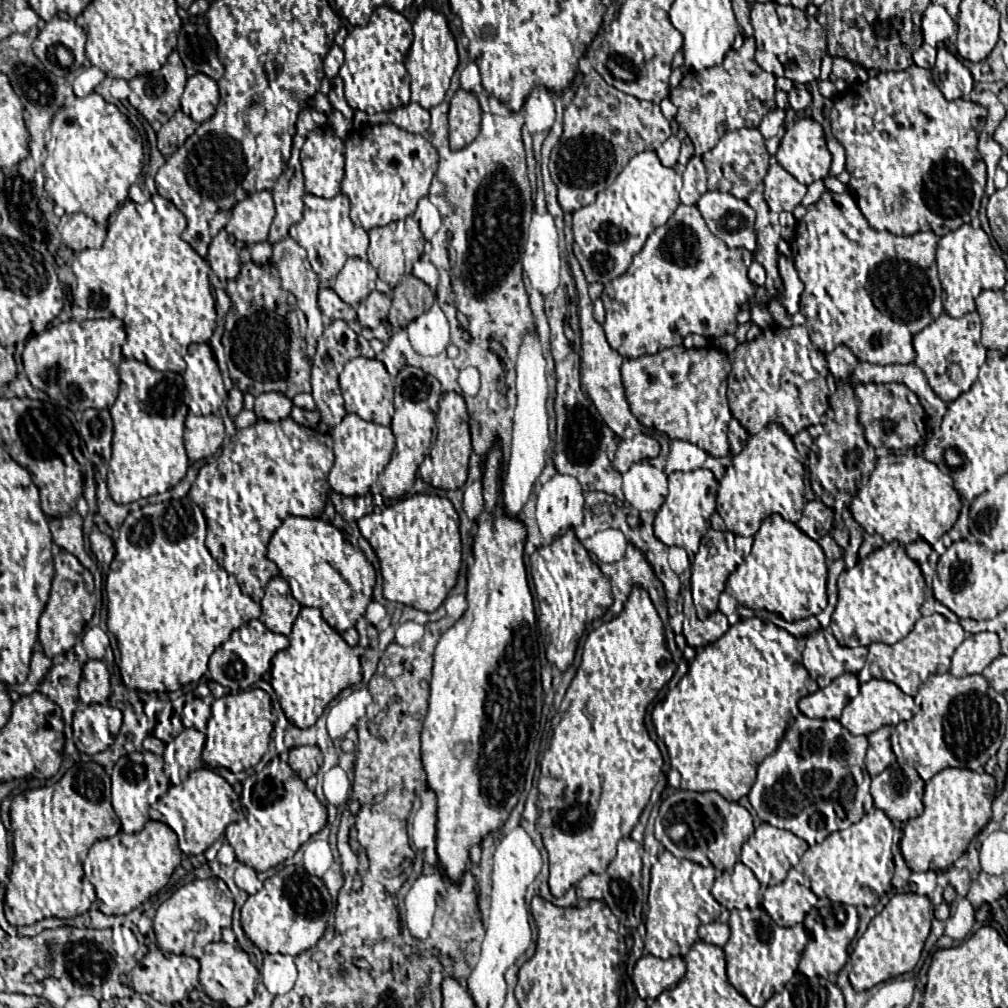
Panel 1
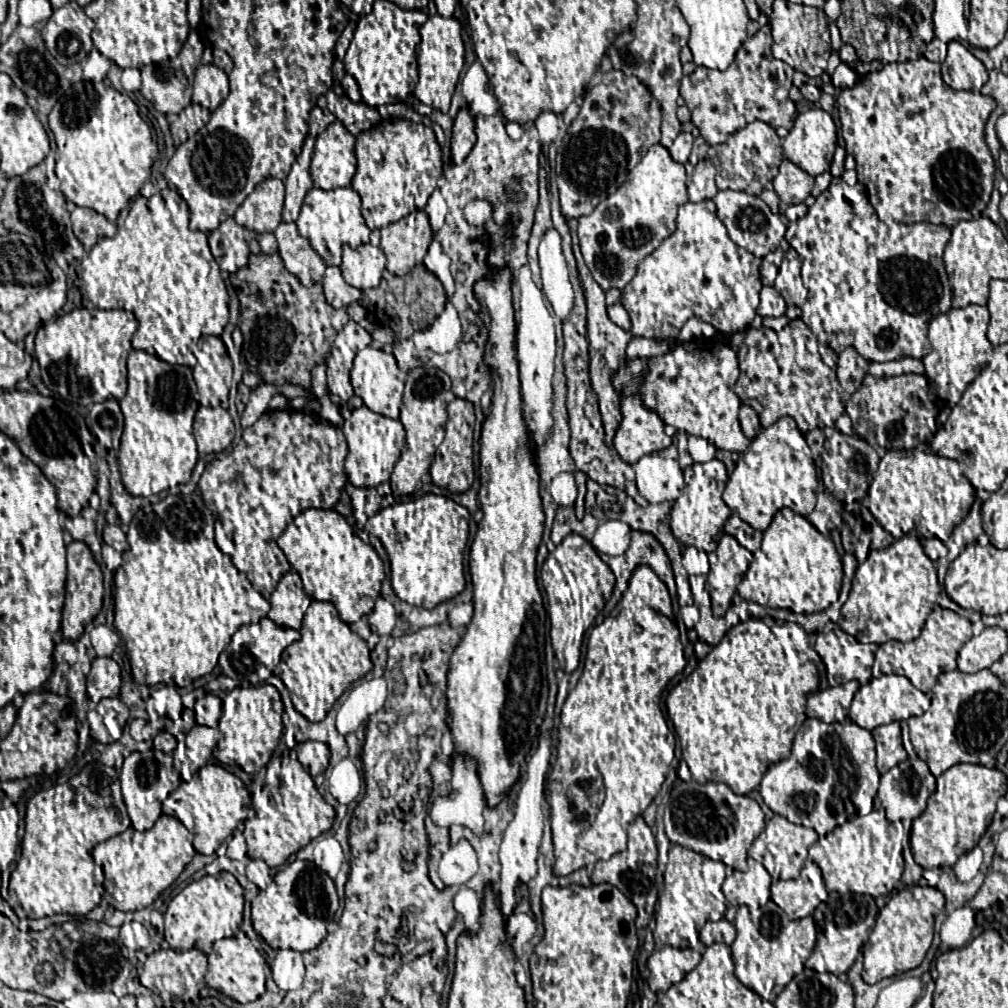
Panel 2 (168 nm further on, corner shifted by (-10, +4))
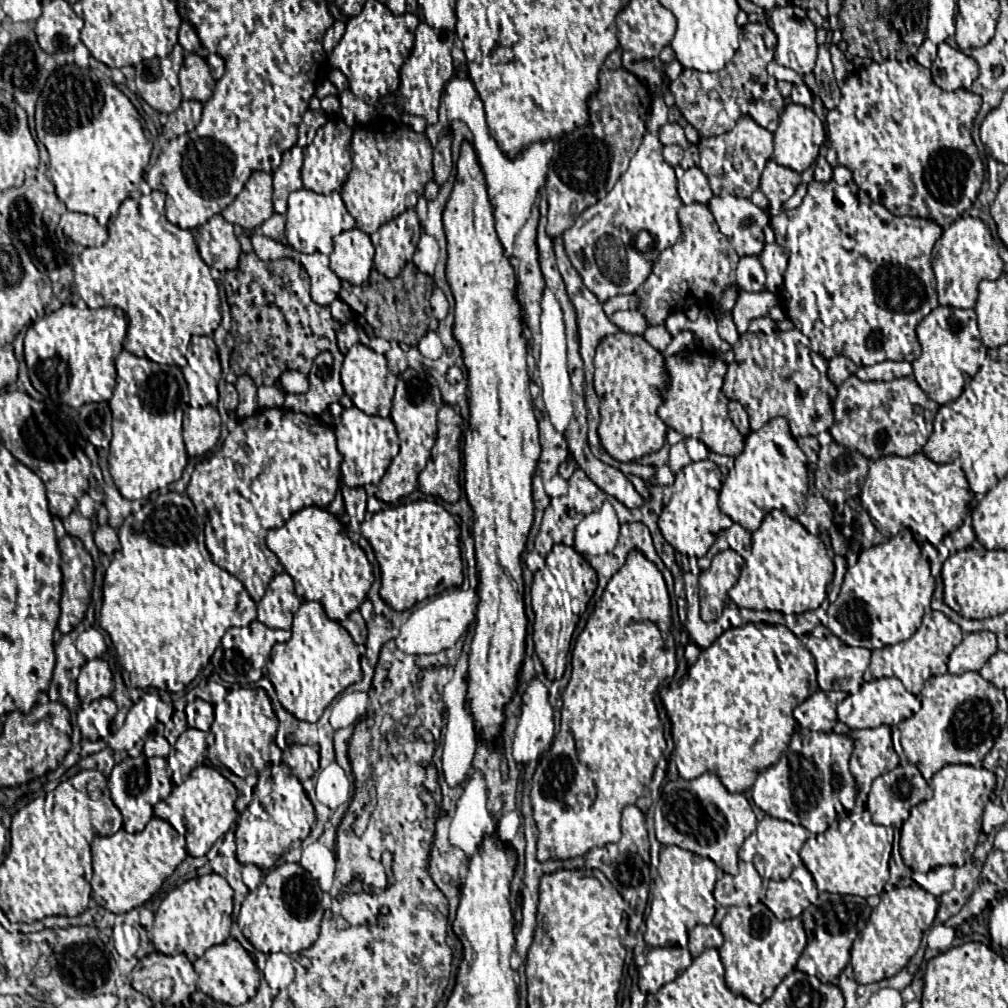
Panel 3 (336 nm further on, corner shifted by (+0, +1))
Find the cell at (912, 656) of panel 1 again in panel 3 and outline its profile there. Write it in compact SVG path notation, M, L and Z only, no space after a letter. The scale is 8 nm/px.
M926 610L924 618L922 618L922 626L914 632L912 638L882 649L871 651L871 659L868 669L874 679L882 677L896 677L902 680L902 684L906 686L908 692L912 692L914 696L920 694L924 682L930 676L936 674L944 674L946 672L946 662L950 652L962 642L962 630L958 624L954 624L948 616L944 616L942 612L934 612L934 610Z

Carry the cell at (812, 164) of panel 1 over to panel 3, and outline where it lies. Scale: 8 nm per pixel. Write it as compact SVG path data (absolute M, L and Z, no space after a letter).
M790 102L784 108L784 112L780 114L780 124L778 124L778 130L774 132L774 156L772 156L772 160L776 164L782 164L782 166L792 168L796 172L804 172L818 158L822 142L824 142L824 126L822 126L820 118L810 108Z

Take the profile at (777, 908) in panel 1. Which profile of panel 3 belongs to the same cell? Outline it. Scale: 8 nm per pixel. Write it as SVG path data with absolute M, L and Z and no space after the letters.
M792 878L788 880L772 880L768 884L766 900L764 904L774 912L778 920L788 920L796 918L804 910L804 900L800 894L800 884L794 882Z

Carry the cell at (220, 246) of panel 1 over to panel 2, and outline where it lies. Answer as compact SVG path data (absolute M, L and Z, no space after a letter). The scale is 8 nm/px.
M228 217L216 231L208 235L208 243L220 269L236 273L238 269L246 267L250 249L244 241L244 227L240 227L232 217Z

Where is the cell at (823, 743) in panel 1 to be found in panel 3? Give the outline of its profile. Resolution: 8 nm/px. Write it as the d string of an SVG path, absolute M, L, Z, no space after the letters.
M796 728L792 742L774 766L766 768L752 786L752 798L766 814L788 820L792 824L804 824L812 834L820 834L828 828L828 810L834 804L834 792L840 786L854 786L854 778L848 770L852 752L852 740L842 734L822 734L806 728Z

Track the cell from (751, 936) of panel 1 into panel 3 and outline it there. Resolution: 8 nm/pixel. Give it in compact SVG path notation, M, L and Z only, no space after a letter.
M729 906L726 916L720 924L720 932L724 936L724 944L718 950L724 964L724 978L732 992L752 1000L754 1004L762 1004L766 998L774 994L774 988L782 982L786 974L796 968L796 962L806 948L806 934L800 918L780 922L770 910L756 910L753 916L749 906Z

